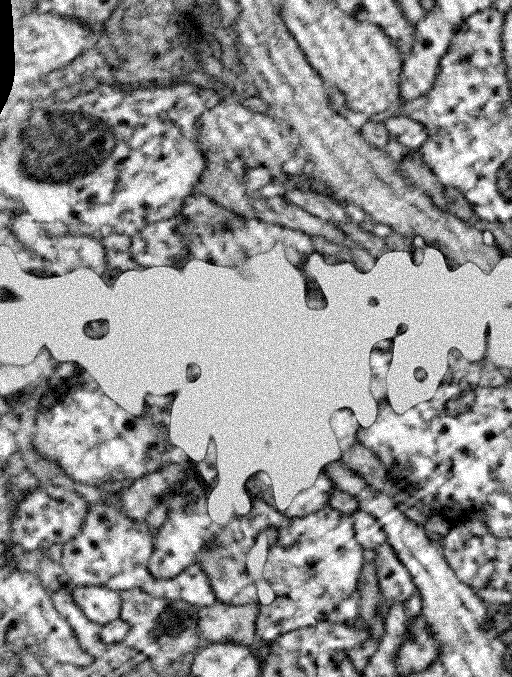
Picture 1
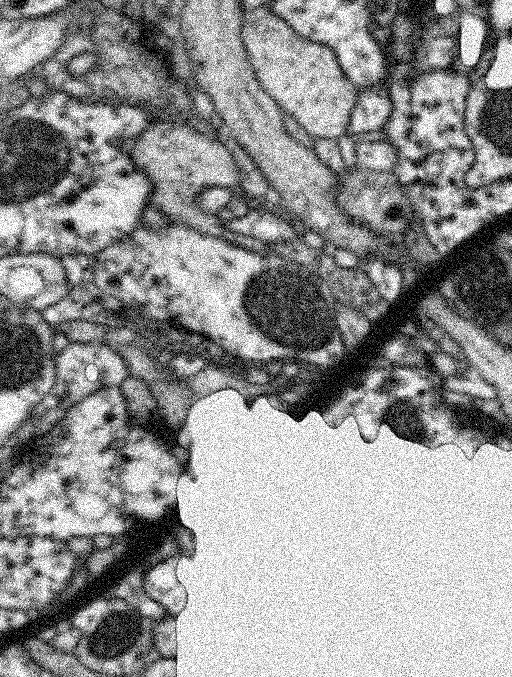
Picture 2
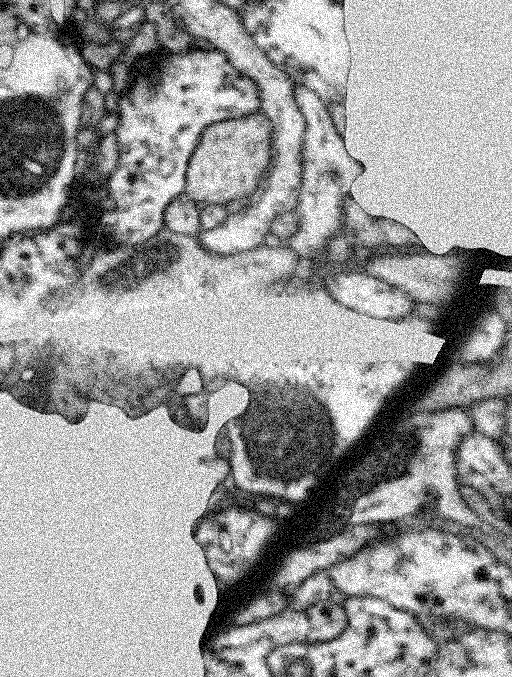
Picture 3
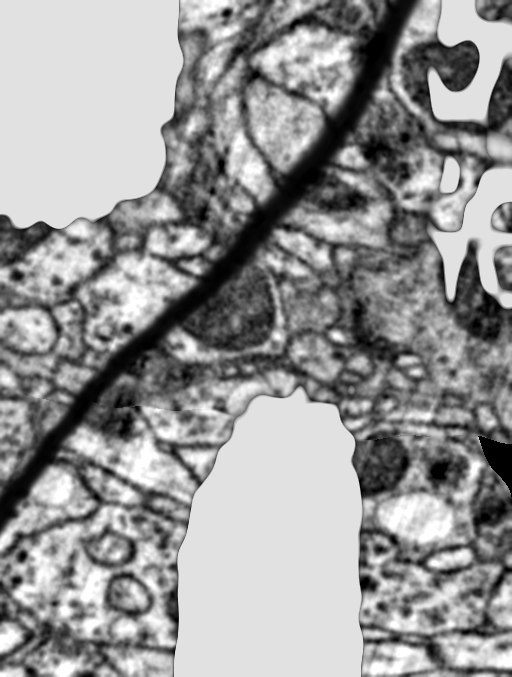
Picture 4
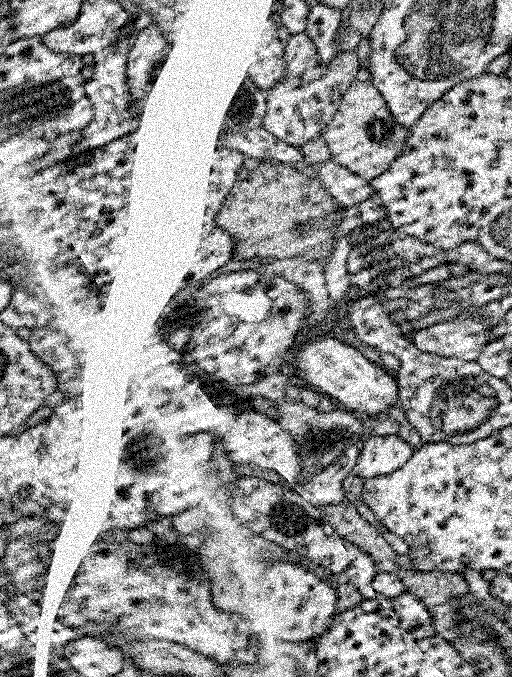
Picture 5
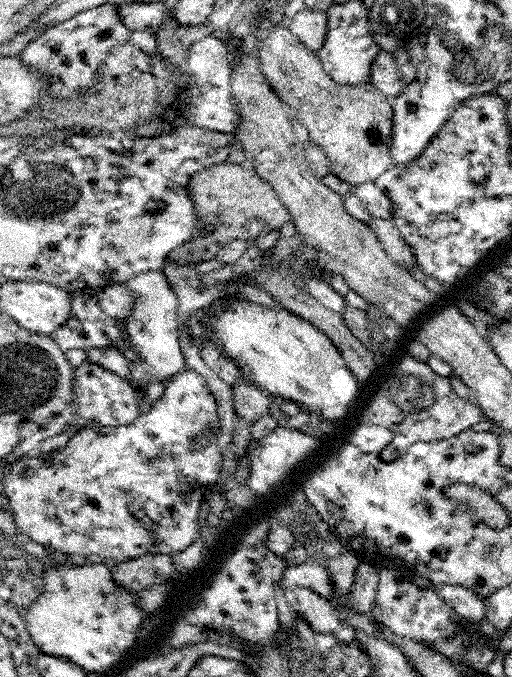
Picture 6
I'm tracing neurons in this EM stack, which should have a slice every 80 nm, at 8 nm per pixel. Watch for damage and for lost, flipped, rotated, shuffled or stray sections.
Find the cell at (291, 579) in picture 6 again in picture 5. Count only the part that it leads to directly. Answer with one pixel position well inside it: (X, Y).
(415, 618)

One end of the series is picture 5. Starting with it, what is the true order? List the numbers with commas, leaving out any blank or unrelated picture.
5, 6, 1, 2, 4, 3

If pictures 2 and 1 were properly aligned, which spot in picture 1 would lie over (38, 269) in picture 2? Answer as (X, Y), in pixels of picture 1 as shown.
(80, 246)

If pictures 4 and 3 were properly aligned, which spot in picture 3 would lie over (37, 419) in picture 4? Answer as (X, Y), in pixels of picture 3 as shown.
(437, 455)

